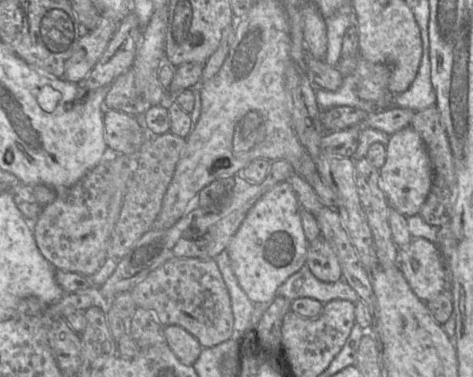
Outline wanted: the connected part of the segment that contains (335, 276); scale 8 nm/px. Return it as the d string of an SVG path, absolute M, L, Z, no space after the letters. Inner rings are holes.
M322 235L308 243L306 265L320 281L336 282L342 278L337 254Z

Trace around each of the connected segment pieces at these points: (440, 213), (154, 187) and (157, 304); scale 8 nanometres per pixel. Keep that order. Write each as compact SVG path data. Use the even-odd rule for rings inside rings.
M435 105L415 111L409 125L421 136L425 143L433 168L429 193L418 215L427 224L440 227L445 223L449 223L451 207L454 202L455 169L449 140Z
M166 132L148 138L138 152L137 168L130 179L120 216L115 225L108 255L121 260L149 230L156 219L177 162L186 146L186 138Z
M172 258L149 273L130 293L136 306L154 312L163 327L183 327L203 348L214 347L236 335L230 296L214 259Z

